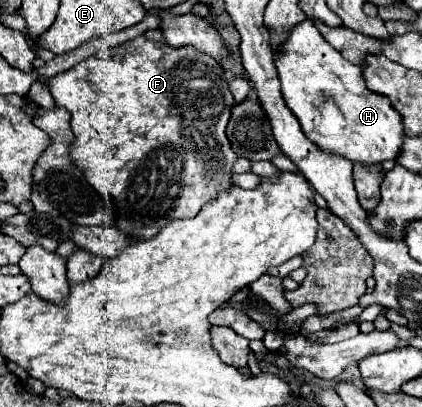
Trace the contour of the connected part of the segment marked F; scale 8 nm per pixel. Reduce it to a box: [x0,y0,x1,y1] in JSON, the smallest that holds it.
[49,36,237,240]

